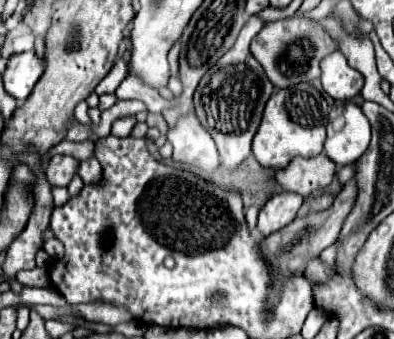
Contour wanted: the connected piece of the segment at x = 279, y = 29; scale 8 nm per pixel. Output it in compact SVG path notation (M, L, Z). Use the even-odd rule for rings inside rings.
M291 16L277 22L267 22L251 42L251 54L263 66L267 78L273 82L275 88L287 88L297 82L311 82L319 78L321 74L319 62L335 50L337 50L335 40L323 28L315 26L313 20L303 16L301 18Z

